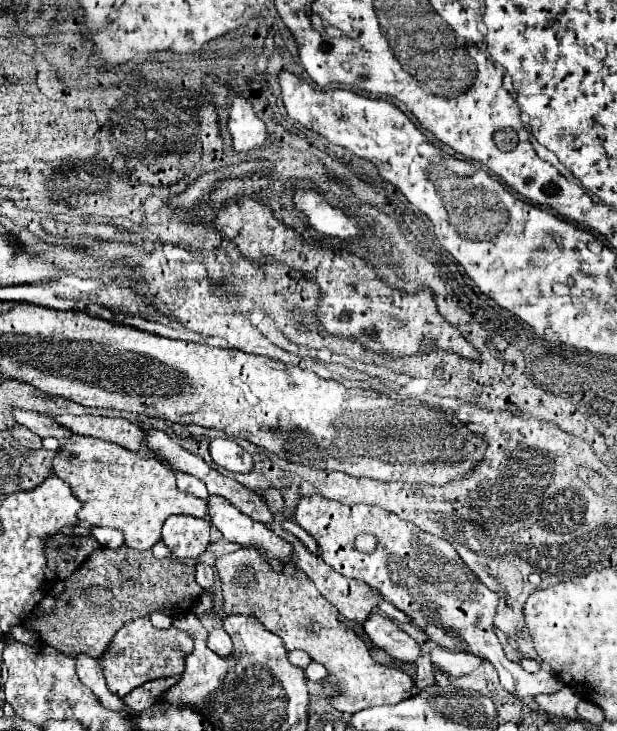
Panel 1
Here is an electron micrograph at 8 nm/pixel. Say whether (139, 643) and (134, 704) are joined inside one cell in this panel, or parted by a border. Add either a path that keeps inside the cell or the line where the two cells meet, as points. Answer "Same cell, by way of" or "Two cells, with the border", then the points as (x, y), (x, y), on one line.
Two cells, with the border (123, 699), (129, 692), (145, 685), (145, 682), (150, 682), (157, 678), (180, 677)

